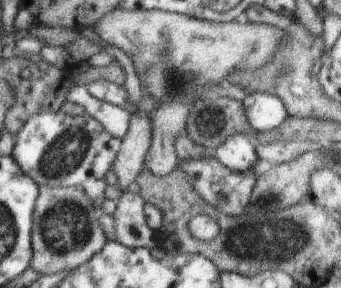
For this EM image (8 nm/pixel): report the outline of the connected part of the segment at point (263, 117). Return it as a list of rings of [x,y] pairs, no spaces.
[[[253,92],[242,101],[248,122],[255,133],[279,127],[288,116],[284,103],[267,92]]]

